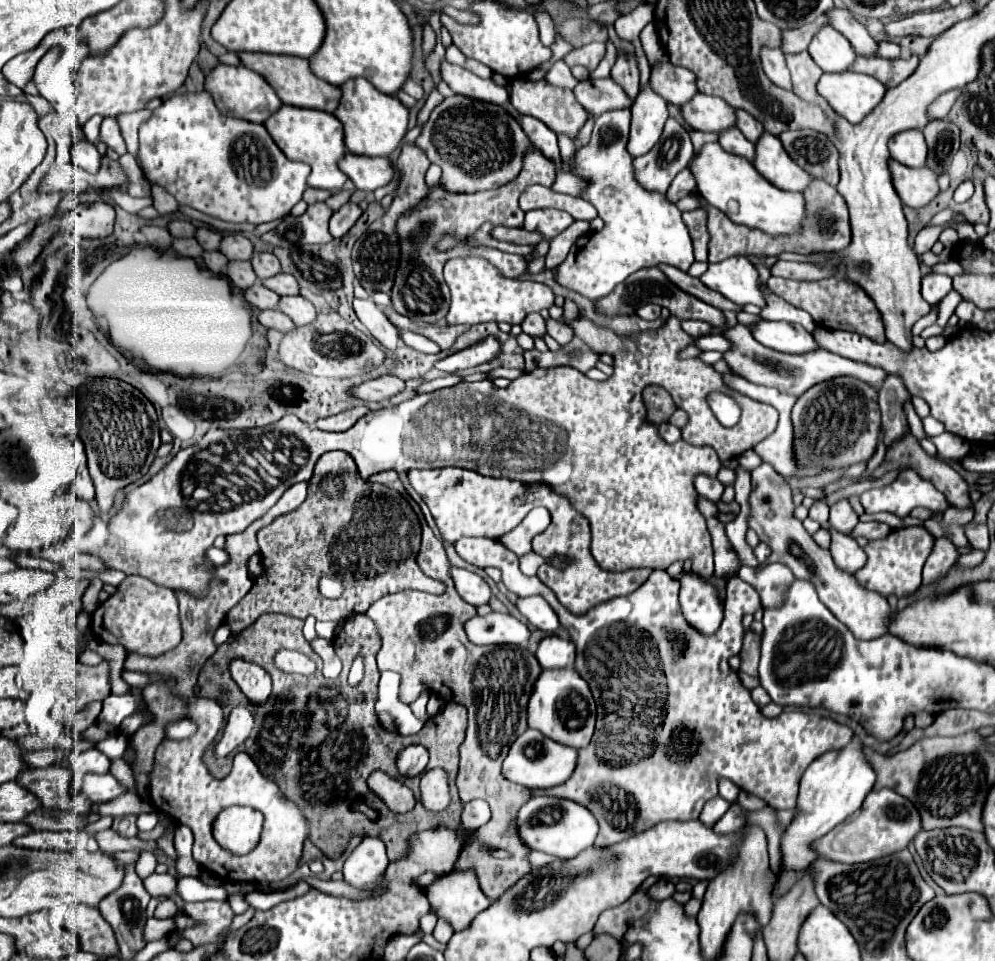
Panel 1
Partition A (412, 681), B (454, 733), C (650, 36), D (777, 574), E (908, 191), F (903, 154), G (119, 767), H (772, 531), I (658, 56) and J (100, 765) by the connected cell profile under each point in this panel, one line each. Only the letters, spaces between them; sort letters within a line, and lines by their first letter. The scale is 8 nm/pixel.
A
B
C I
D
E
F
G
H
J

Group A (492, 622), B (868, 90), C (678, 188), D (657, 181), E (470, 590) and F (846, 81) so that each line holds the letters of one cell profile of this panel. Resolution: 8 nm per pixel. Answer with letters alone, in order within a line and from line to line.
A
B F
C
D
E

